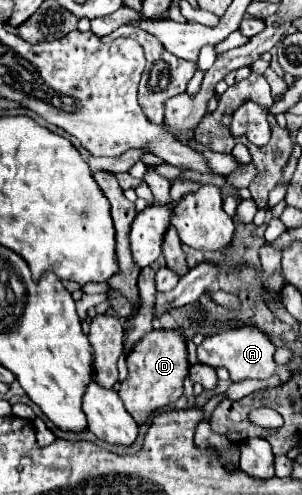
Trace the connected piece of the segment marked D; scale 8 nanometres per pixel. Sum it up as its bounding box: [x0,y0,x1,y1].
[119,330,189,422]

